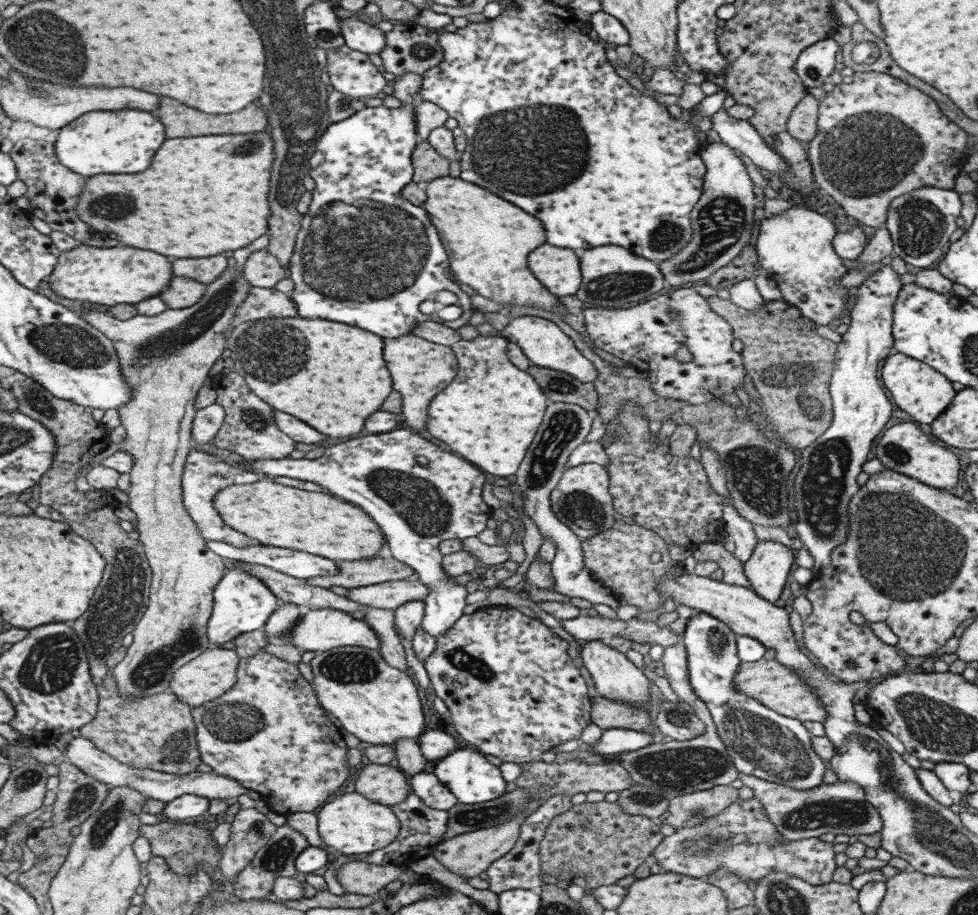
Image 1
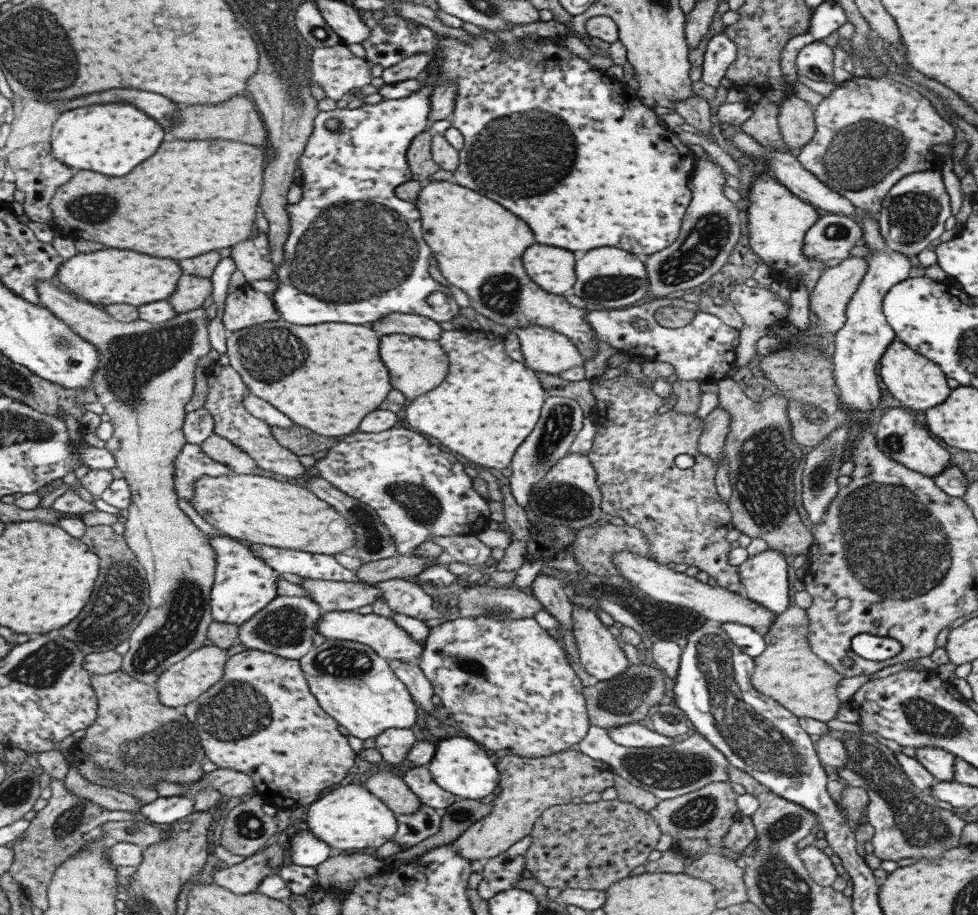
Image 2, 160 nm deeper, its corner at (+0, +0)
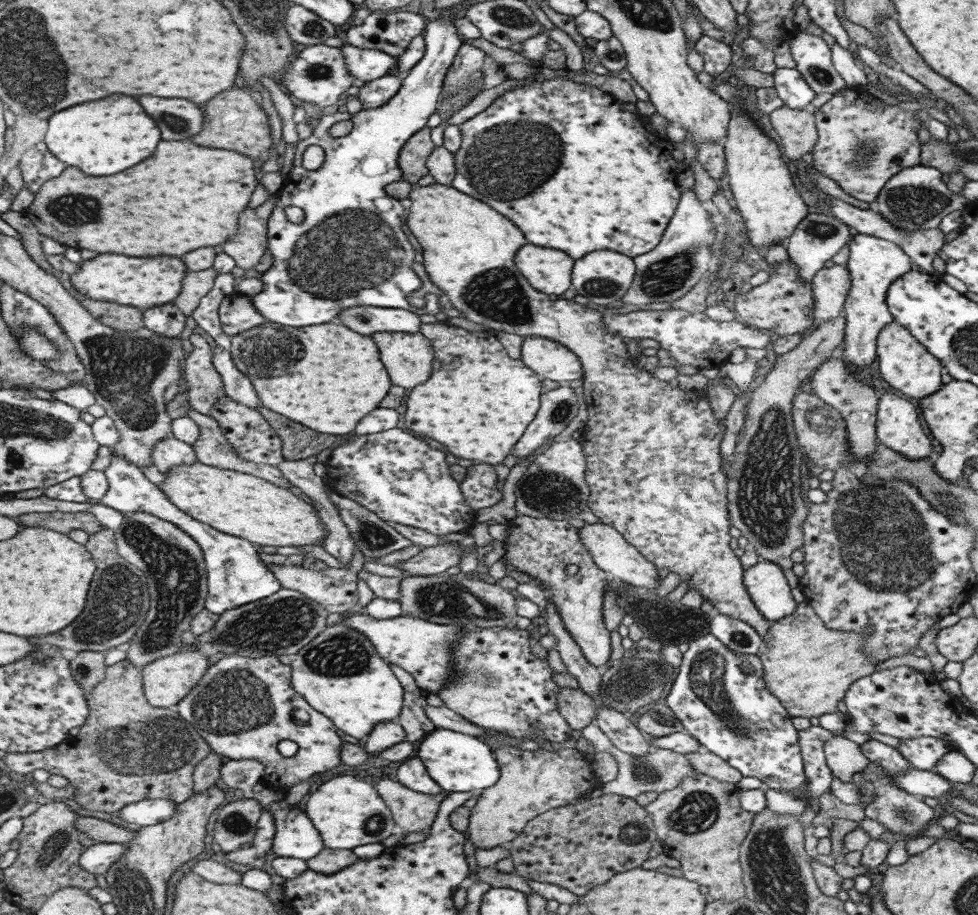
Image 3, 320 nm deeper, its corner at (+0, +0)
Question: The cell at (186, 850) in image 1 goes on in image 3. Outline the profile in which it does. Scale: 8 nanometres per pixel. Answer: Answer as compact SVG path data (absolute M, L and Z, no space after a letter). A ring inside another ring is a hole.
M79 817L79 820L75 822L75 827L79 829L80 834L92 838L97 843L121 843L123 845L136 837L135 831L123 829L95 817Z

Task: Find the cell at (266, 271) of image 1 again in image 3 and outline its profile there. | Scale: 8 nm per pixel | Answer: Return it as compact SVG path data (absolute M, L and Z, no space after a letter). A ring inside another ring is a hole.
M267 200L256 208L245 208L239 216L235 234L221 246L235 266L247 274L253 272L253 266L267 252L266 222L273 207L273 201Z

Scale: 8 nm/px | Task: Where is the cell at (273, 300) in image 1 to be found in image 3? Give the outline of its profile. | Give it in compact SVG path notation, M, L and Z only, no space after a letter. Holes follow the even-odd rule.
M231 294L218 306L219 324L225 335L237 335L262 324L265 319L255 311L251 297Z

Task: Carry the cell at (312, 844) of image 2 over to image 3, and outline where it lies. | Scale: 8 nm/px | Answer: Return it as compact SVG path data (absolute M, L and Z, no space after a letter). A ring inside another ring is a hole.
M278 801L267 804L262 810L269 811L274 822L272 855L307 861L324 847L318 830L300 805L291 808L287 802Z

